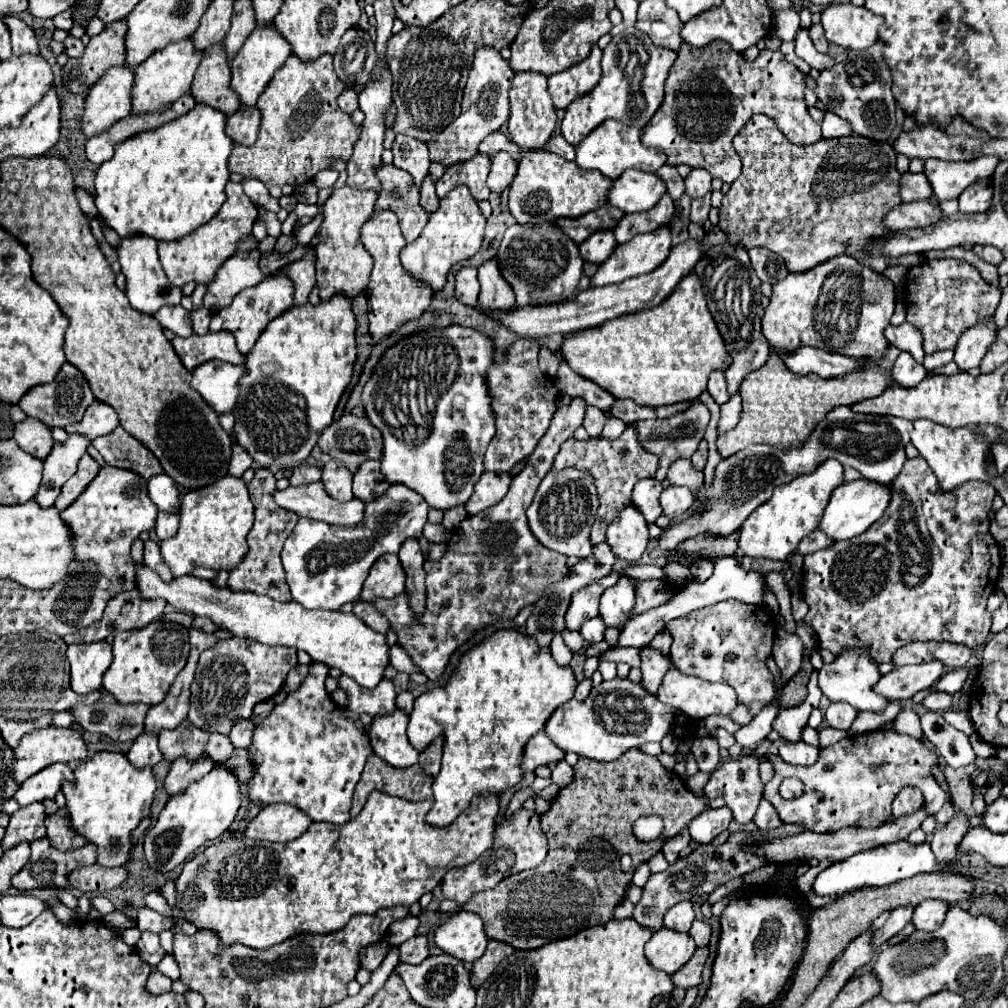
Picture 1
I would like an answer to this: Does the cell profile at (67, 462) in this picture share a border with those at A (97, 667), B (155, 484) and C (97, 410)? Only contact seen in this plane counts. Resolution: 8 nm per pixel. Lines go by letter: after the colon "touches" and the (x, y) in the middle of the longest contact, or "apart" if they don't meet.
A: apart
B: apart
C: touches (82, 433)

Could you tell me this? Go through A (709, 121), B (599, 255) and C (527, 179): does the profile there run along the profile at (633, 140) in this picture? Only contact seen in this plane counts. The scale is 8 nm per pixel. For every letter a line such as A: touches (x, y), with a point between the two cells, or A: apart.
A: touches (652, 147)
B: apart
C: touches (593, 169)

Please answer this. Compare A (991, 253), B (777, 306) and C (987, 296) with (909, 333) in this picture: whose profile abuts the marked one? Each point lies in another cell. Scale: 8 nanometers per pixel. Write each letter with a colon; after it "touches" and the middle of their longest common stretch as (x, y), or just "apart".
A: apart
B: touches (884, 334)
C: touches (920, 333)

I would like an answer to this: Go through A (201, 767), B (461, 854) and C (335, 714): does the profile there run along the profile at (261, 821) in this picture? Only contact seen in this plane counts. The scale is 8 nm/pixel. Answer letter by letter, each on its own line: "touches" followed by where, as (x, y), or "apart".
A: apart
B: touches (277, 841)
C: touches (291, 806)

